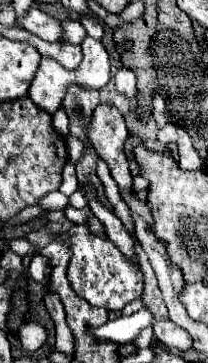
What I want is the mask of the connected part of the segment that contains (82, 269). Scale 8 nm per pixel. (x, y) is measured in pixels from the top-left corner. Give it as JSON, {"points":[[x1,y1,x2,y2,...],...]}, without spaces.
{"points":[[77,225,67,235,61,235,59,239,67,241,73,247,73,257,69,261,67,277,75,293,85,301,105,309,123,309,127,303,143,295,141,271,133,263,129,263,113,243,107,243,101,237,93,237,87,225]]}

